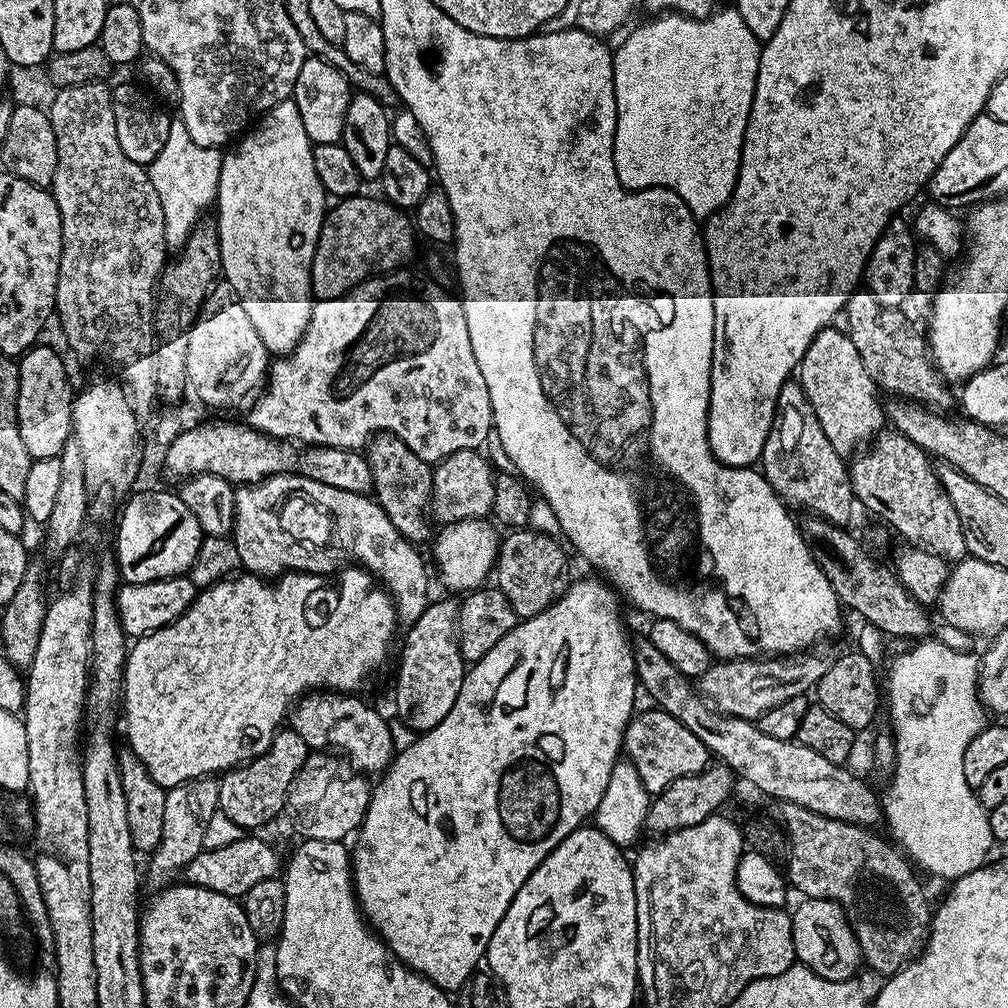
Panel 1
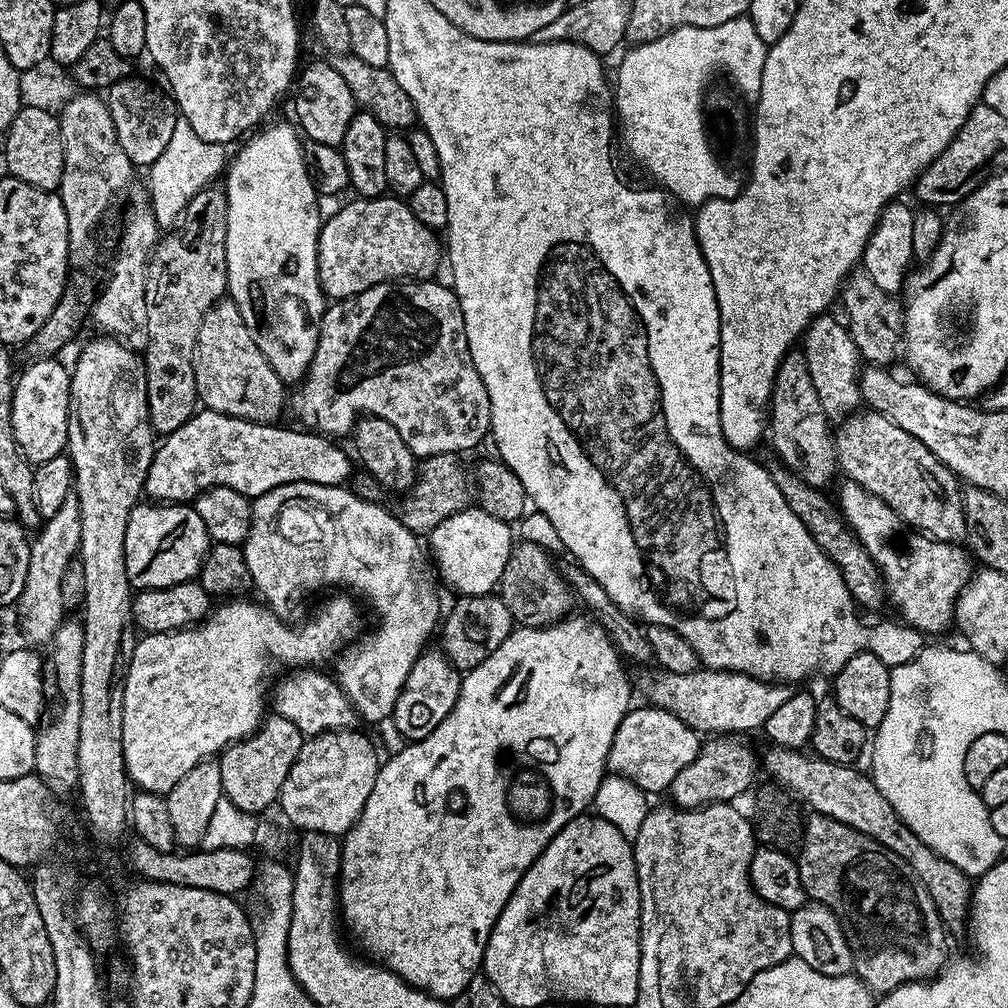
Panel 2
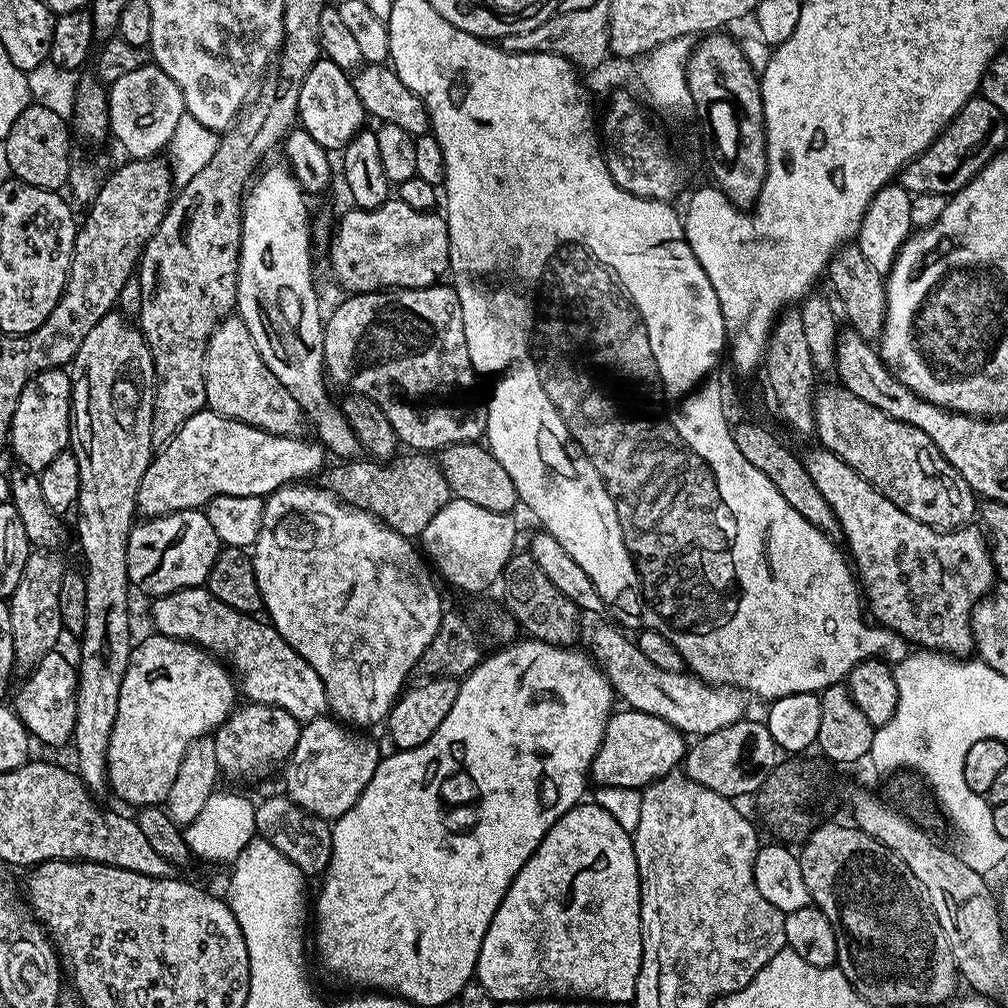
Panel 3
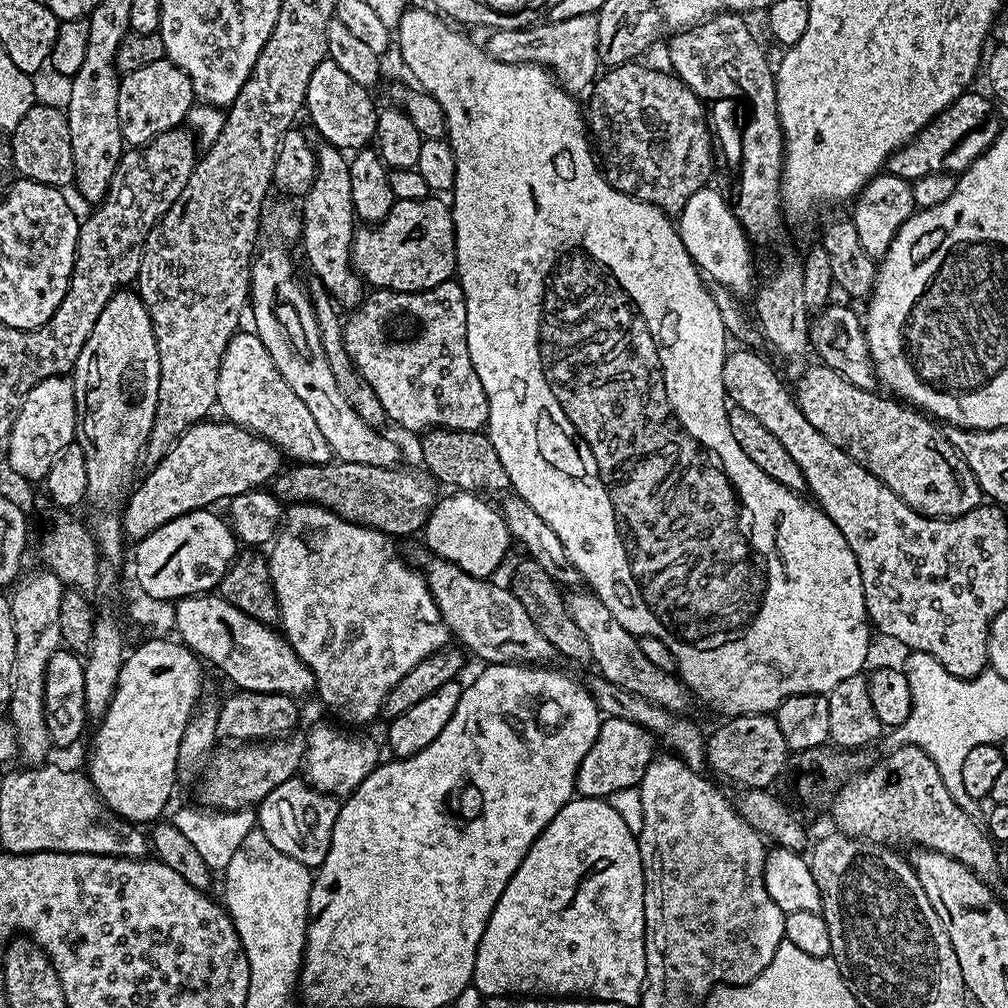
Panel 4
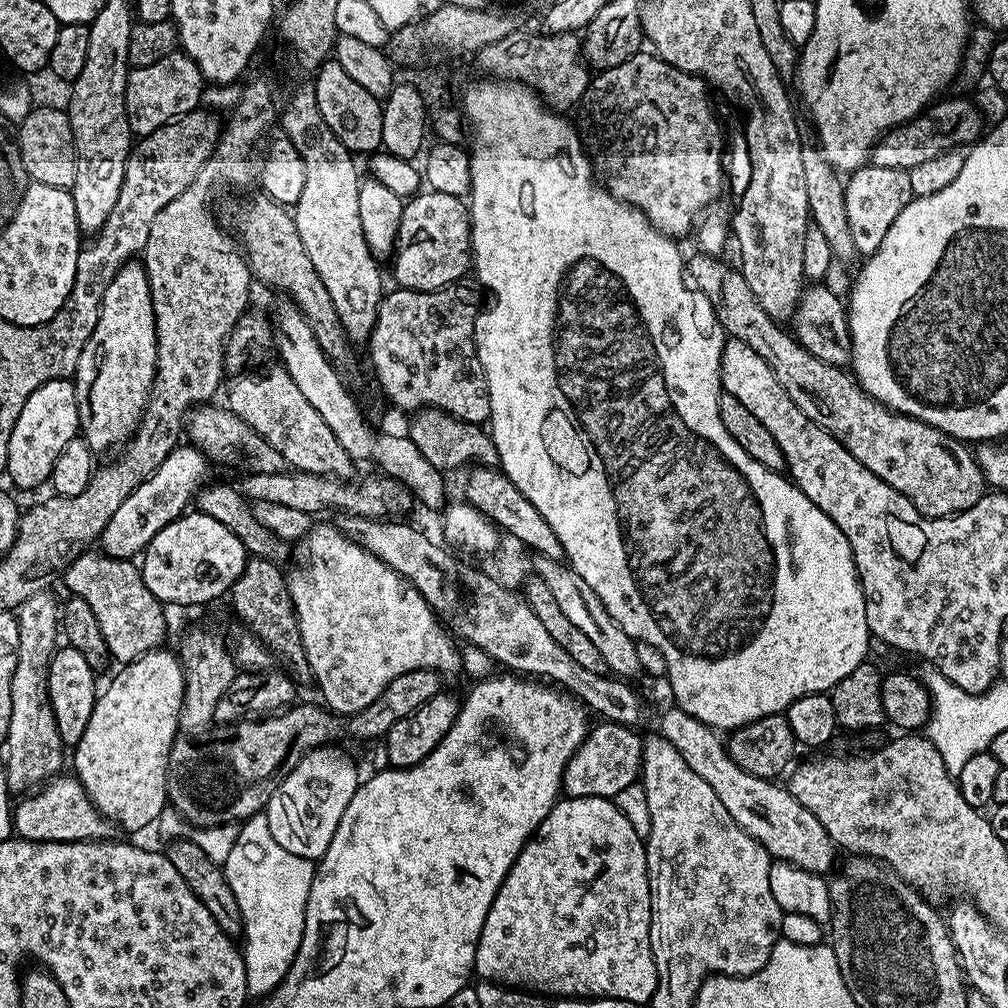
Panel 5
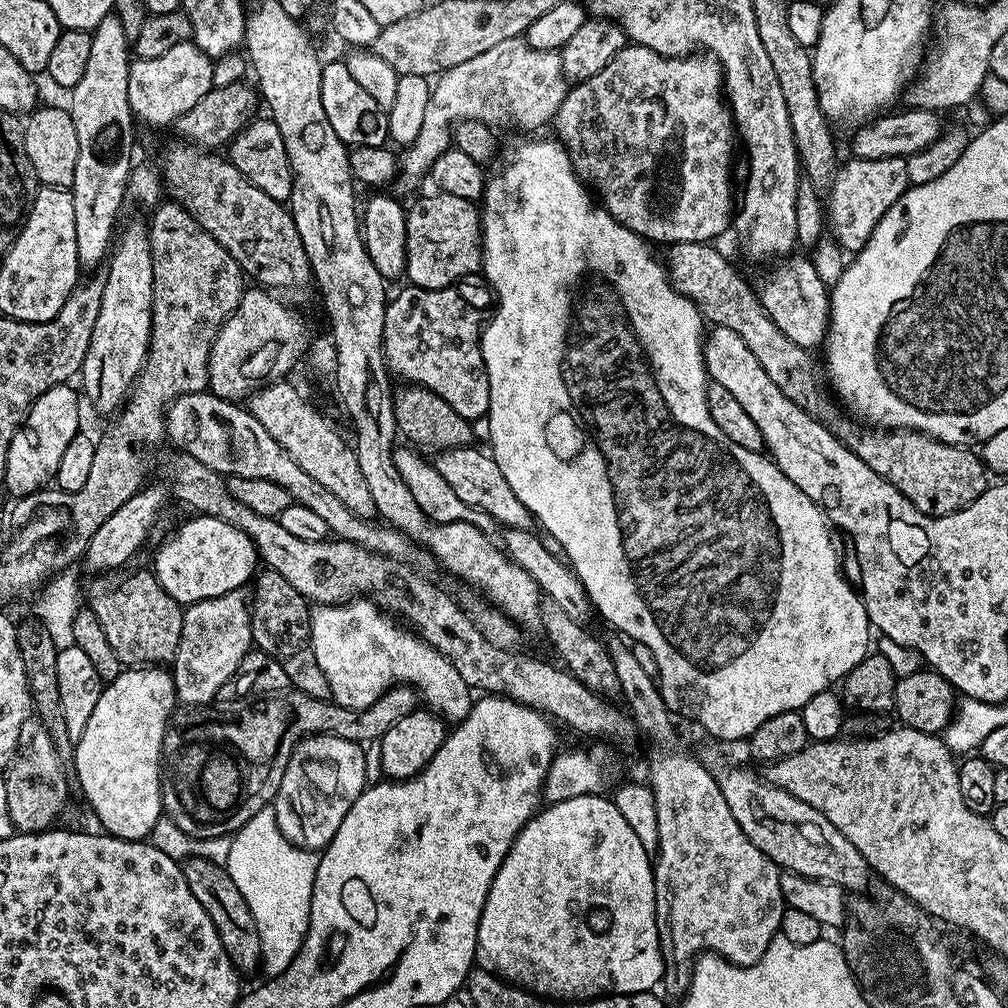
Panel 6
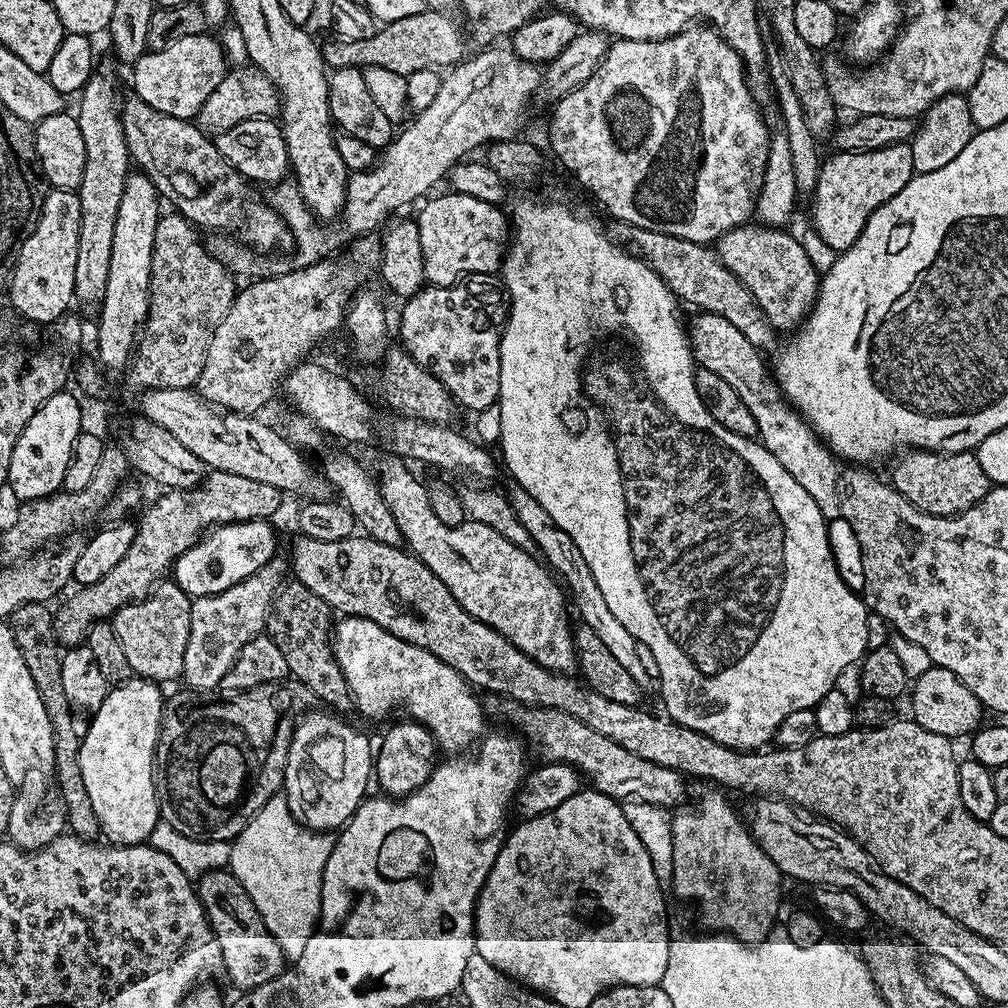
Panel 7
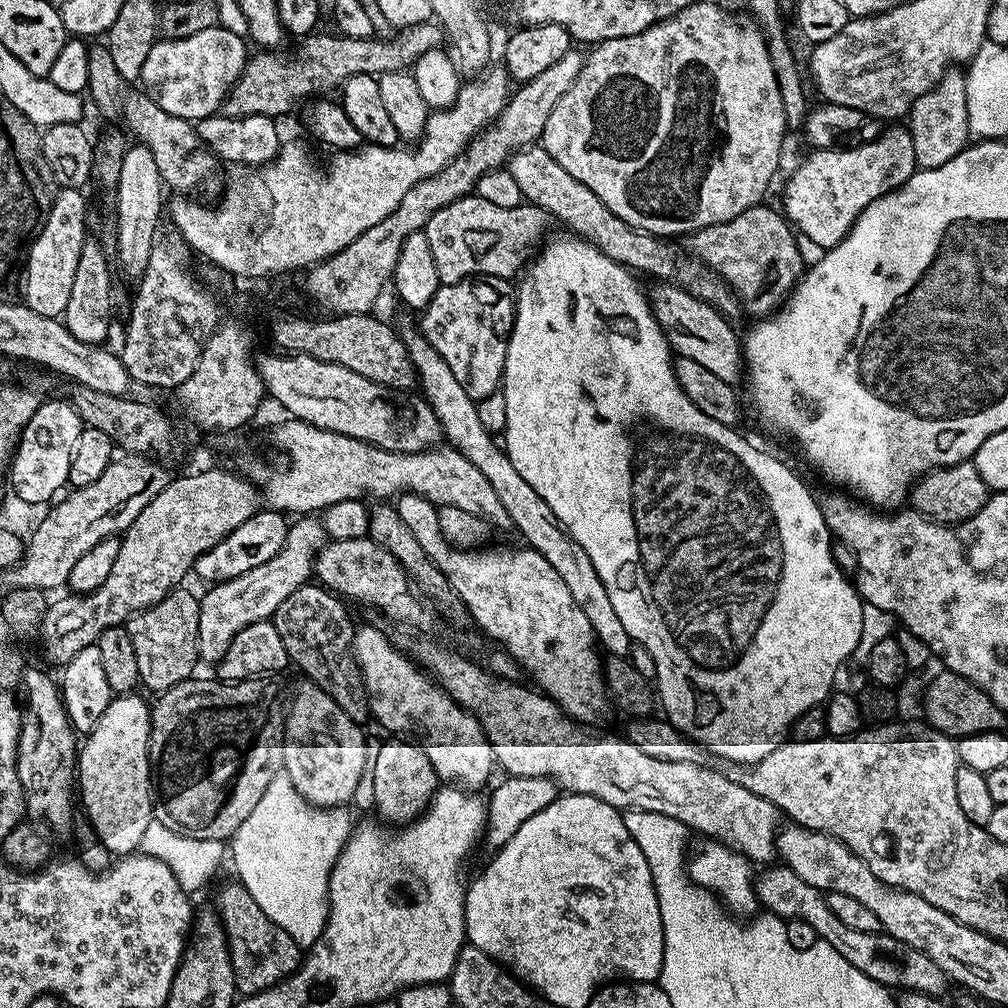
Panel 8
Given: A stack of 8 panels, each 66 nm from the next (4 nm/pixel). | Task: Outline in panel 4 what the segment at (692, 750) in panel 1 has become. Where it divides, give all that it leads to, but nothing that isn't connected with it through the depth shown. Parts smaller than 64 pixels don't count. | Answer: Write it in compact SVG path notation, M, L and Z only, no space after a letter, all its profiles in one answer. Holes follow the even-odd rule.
M626 718L601 719L598 738L578 766L576 792L584 798L607 798L618 790L637 787L657 755L656 747L656 737L642 726L626 722Z

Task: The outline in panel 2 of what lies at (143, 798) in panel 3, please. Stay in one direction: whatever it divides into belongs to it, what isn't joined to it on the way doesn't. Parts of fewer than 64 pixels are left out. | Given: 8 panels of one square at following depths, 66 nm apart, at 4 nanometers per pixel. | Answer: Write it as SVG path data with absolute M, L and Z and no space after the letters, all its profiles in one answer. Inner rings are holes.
M348 594L340 595L344 596L338 597L329 608L322 609L305 628L287 628L287 626L284 625L287 623L263 603L257 602L257 604L251 604L248 598L232 598L227 602L217 603L220 605L218 605L217 608L215 605L199 624L193 624L175 632L154 632L141 635L139 639L137 639L136 649L132 651L132 661L128 667L128 677L124 683L124 705L122 706L122 754L124 755L124 766L128 771L129 781L141 792L166 794L171 788L178 786L179 780L183 778L187 772L194 770L194 766L198 766L200 760L215 757L217 754L223 752L228 745L237 743L251 736L252 733L260 727L266 715L266 709L264 709L264 704L266 708L264 674L270 673L276 662L288 662L290 664L288 666L292 668L324 666L328 658L330 660L333 654L341 651L342 646L357 639L356 627L360 624L360 616L356 613L355 606L352 605L351 598L353 599L353 597Z

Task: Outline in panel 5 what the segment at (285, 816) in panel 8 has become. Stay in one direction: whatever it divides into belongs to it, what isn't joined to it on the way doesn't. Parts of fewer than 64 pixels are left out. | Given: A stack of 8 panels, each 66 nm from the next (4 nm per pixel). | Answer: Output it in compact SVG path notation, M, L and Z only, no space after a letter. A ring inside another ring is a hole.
M257 814L252 819L243 821L238 842L234 842L234 850L230 850L230 858L226 858L222 867L226 882L230 882L230 890L234 890L234 898L238 900L238 910L244 923L242 951L246 982L253 997L263 998L280 985L282 978L286 978L292 958L298 954L300 930L306 922L308 885L316 877L316 869L310 866L306 858L298 858L298 854L290 854L290 850L285 850L283 846L278 846L278 842L274 842L274 834L270 834L268 829L268 817L264 814Z

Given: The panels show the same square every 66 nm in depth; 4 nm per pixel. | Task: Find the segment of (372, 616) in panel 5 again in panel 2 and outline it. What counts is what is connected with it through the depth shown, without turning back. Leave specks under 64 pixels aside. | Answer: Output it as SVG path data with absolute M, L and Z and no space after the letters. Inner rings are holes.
M294 482L255 497L252 524L242 549L252 588L264 595L263 603L281 618L288 618L311 592L331 584L361 592L368 599L380 621L364 641L353 643L335 657L334 679L354 706L357 717L377 722L391 717L414 662L425 651L424 643L437 631L442 616L440 596L436 593L438 576L425 545L420 545L421 537L410 531L395 511L387 512L380 502L364 500L346 489L334 484ZM270 514L274 514L274 522L285 540L292 544L288 552L278 552L272 560L266 556Z

